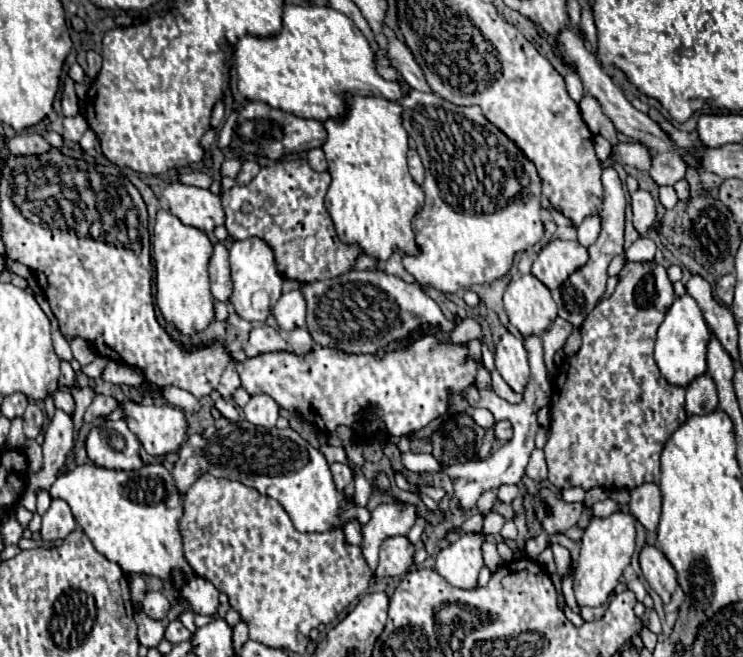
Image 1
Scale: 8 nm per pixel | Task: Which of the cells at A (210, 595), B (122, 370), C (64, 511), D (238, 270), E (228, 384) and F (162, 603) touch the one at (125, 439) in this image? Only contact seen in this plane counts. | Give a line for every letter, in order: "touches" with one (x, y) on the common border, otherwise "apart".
A: touches (116, 469)
B: apart
C: apart
D: apart
E: apart
F: apart

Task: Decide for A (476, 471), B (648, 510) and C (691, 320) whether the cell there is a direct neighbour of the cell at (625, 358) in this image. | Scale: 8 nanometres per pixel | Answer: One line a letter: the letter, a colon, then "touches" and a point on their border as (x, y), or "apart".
A: touches (551, 392)
B: touches (644, 483)
C: touches (653, 351)

